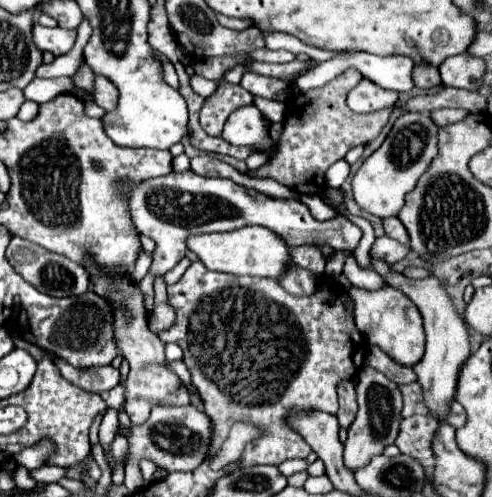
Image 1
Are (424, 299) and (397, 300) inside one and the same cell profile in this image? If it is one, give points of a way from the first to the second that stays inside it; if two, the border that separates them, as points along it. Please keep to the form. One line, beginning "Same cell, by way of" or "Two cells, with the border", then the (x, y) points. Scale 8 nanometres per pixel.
Two cells, with the border (385, 283), (391, 284), (402, 290), (404, 294), (407, 294), (409, 299), (416, 304), (423, 318), (425, 354), (412, 367)

